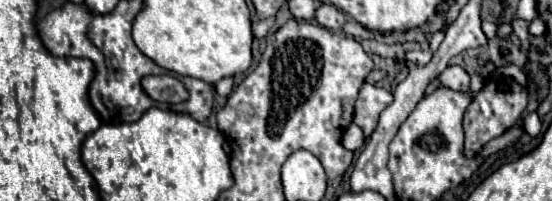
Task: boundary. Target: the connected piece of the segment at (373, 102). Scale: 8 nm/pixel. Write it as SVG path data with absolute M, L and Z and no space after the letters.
M368 82L362 86L358 102L356 102L354 124L358 124L364 130L366 138L370 138L370 134L378 126L378 116L390 104L392 104L392 92L378 88L374 84L368 84Z

